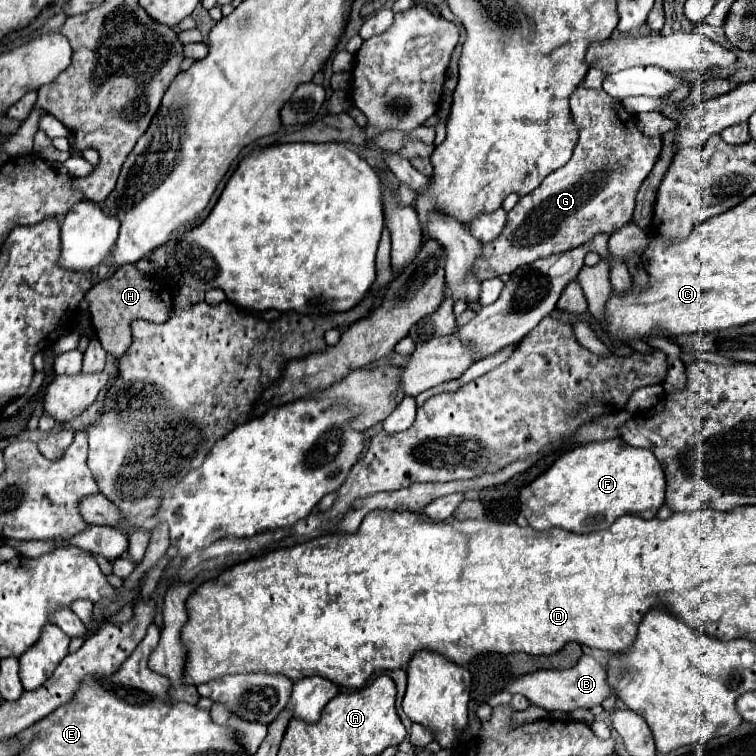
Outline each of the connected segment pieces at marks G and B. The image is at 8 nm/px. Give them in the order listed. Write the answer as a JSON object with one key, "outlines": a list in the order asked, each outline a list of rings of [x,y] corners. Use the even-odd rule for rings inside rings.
{"outlines":[[[[577,86],[577,90],[571,94],[571,112],[575,124],[579,126],[579,140],[571,160],[559,170],[551,172],[531,194],[519,198],[515,208],[507,214],[507,224],[501,236],[483,246],[483,252],[477,258],[477,276],[481,280],[495,278],[503,272],[511,274],[519,266],[531,264],[539,258],[549,258],[553,254],[563,254],[567,250],[585,246],[593,240],[593,236],[613,234],[631,222],[635,194],[659,160],[663,146],[661,136],[645,136],[639,130],[635,116],[623,108],[621,100],[613,100],[613,96],[609,96],[603,88],[593,90],[587,86]]],[[[581,656],[581,660],[569,670],[541,670],[541,672],[525,674],[519,680],[511,682],[507,686],[507,692],[511,692],[511,694],[519,692],[519,694],[527,696],[527,700],[533,706],[543,708],[547,712],[553,712],[553,710],[573,712],[579,708],[601,706],[601,702],[605,698],[615,694],[611,684],[607,684],[607,668],[591,656]]]]}

